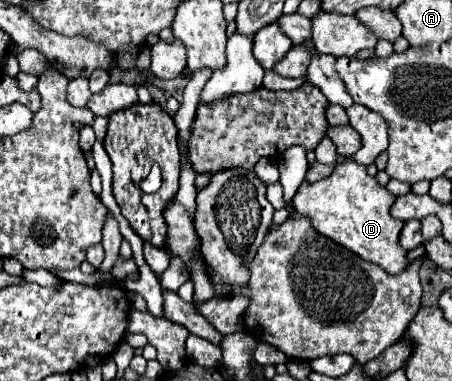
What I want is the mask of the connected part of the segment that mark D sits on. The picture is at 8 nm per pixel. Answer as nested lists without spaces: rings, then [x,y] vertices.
[[[352,158],[338,162],[328,178],[312,184],[302,182],[292,198],[292,204],[298,216],[310,218],[310,224],[316,232],[352,250],[366,262],[372,262],[392,274],[398,274],[408,266],[406,250],[398,244],[398,234],[404,224],[390,216],[394,196],[372,176],[368,176],[366,168],[356,164]]]

